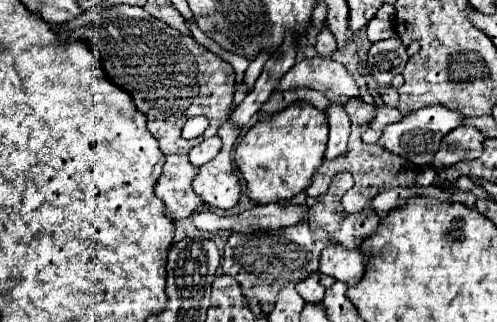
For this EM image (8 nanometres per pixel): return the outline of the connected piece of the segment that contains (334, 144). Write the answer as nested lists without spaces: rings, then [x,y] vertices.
[[[330,103],[326,115],[328,115],[328,123],[330,123],[330,139],[328,139],[326,159],[336,159],[346,149],[346,141],[350,135],[350,119],[340,103]]]

